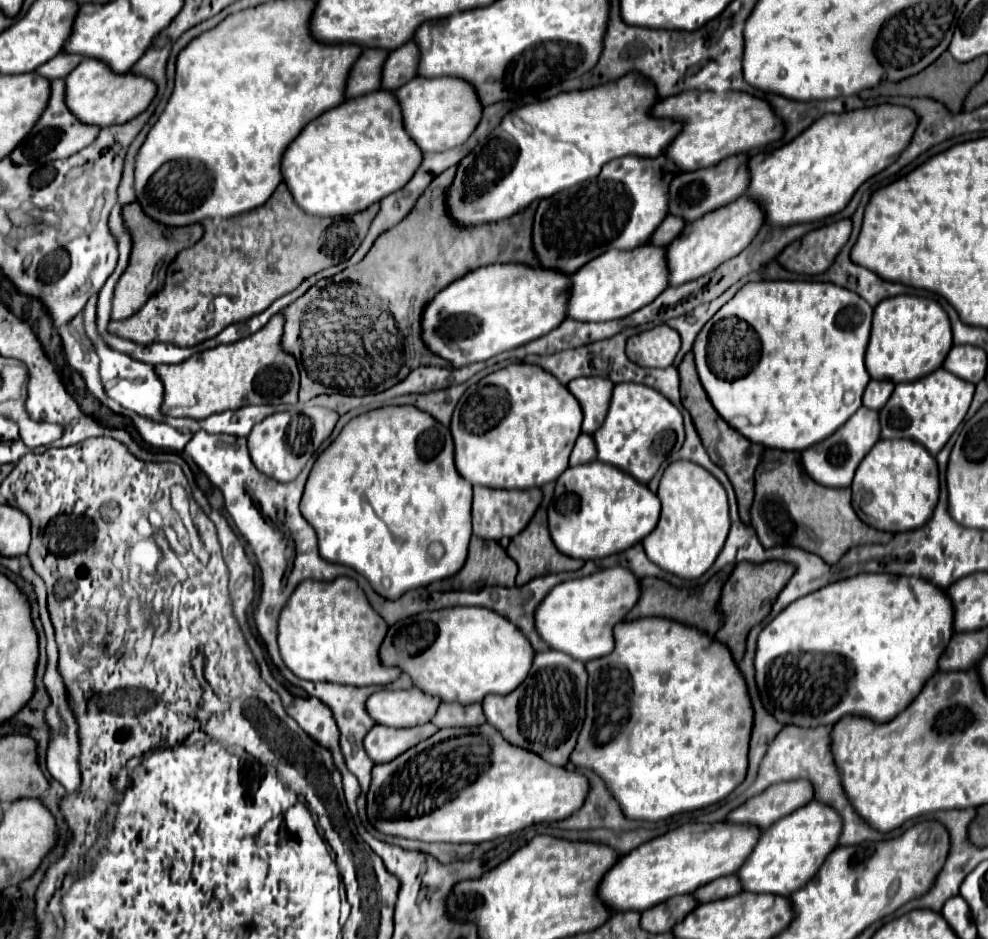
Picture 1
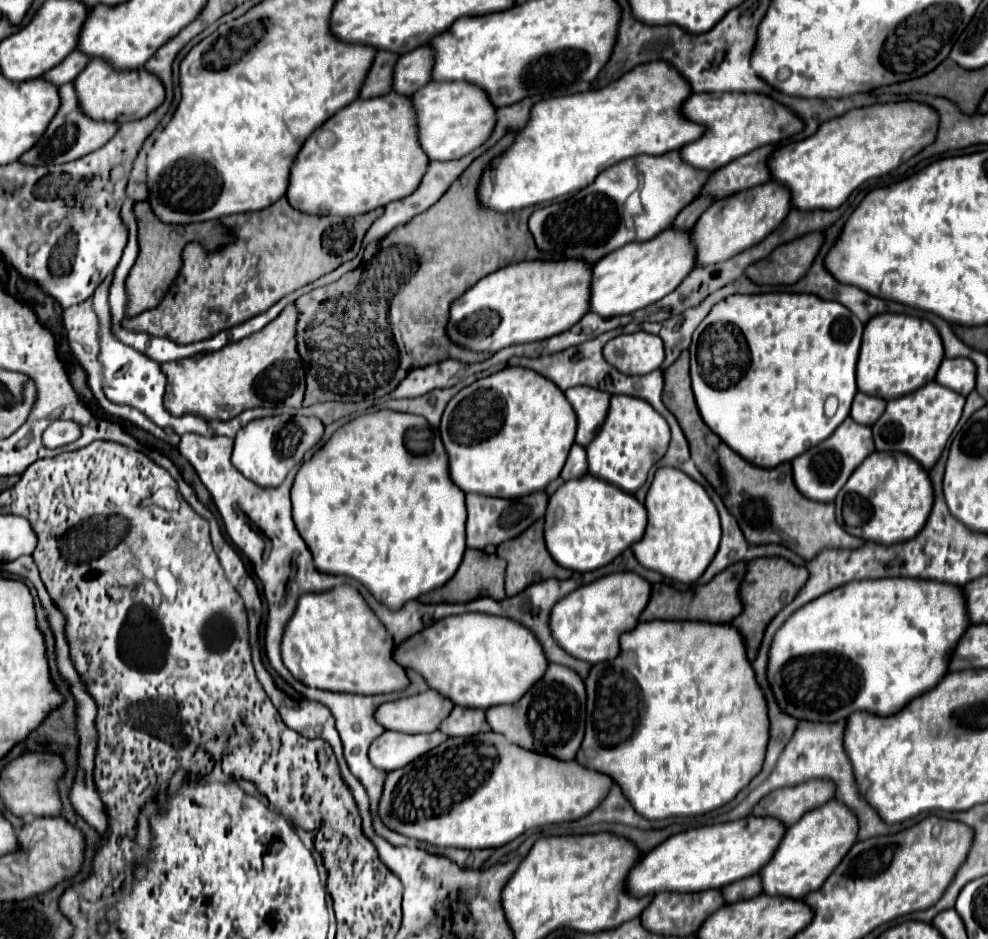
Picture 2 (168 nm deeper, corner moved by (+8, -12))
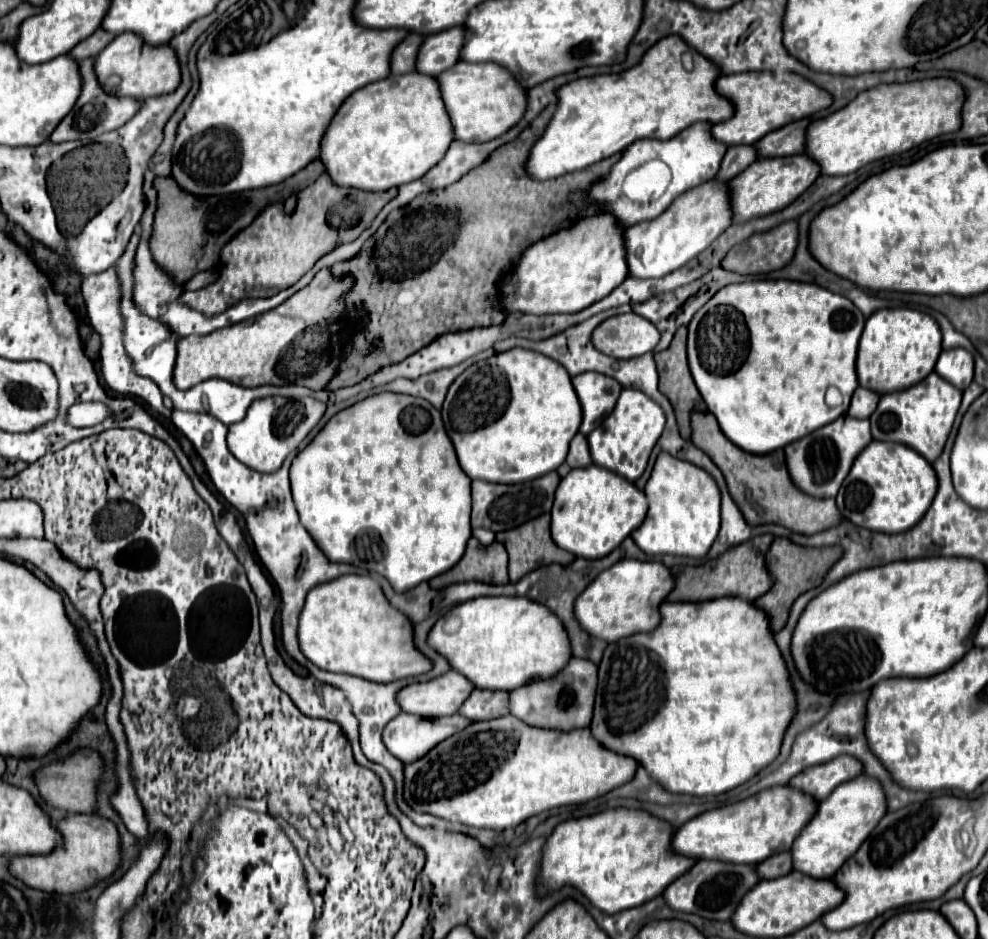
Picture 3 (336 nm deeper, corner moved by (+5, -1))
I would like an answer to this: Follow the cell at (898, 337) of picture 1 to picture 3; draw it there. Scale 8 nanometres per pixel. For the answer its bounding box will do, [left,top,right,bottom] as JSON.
[857,308,941,394]

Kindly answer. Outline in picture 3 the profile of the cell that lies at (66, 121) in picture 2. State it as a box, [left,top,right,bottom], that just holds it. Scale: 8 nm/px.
[51,58,139,144]

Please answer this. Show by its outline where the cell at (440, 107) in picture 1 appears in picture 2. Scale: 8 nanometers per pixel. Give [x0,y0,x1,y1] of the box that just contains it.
[412,81,496,161]

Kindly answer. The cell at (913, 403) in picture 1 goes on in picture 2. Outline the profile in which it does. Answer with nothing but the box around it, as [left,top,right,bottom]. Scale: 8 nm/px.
[872,381,964,471]

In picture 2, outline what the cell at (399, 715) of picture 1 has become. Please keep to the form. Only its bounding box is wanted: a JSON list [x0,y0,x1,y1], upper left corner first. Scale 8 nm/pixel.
[376,689,454,733]

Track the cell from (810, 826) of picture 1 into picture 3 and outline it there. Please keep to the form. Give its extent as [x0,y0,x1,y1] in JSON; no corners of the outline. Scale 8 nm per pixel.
[791,774,885,880]

